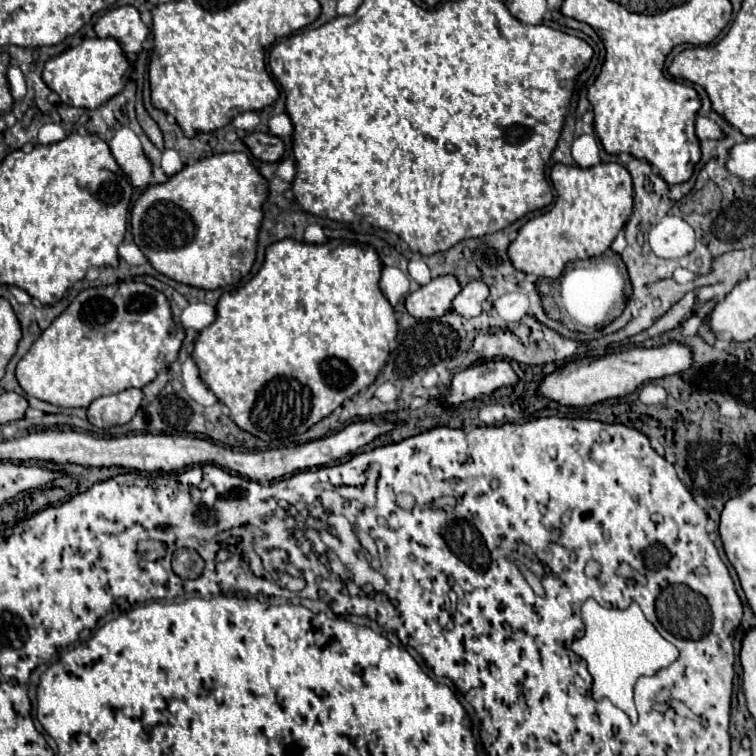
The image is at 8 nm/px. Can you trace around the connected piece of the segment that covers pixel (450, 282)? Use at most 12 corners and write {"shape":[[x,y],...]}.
{"shape":[[440,275],[406,297],[416,319],[450,311],[460,293],[454,275]]}

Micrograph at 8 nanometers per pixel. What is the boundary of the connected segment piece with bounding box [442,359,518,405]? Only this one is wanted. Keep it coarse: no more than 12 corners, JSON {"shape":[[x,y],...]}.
{"shape":[[504,359],[458,371],[442,403],[456,405],[518,377]]}

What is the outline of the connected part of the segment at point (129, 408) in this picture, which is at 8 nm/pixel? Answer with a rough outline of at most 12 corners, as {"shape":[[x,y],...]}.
{"shape":[[140,389],[98,397],[88,421],[98,429],[128,423],[142,405]]}

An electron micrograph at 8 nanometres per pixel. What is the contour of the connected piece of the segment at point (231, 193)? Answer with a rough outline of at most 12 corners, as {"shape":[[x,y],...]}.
{"shape":[[244,153],[184,165],[132,207],[184,285],[250,273],[268,183]]}

